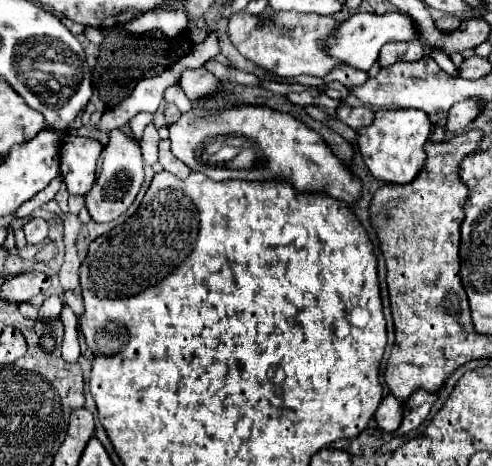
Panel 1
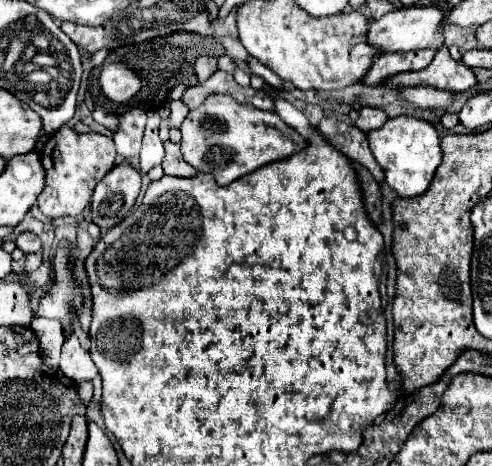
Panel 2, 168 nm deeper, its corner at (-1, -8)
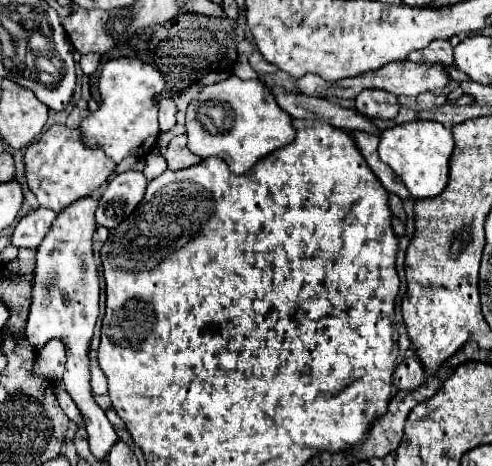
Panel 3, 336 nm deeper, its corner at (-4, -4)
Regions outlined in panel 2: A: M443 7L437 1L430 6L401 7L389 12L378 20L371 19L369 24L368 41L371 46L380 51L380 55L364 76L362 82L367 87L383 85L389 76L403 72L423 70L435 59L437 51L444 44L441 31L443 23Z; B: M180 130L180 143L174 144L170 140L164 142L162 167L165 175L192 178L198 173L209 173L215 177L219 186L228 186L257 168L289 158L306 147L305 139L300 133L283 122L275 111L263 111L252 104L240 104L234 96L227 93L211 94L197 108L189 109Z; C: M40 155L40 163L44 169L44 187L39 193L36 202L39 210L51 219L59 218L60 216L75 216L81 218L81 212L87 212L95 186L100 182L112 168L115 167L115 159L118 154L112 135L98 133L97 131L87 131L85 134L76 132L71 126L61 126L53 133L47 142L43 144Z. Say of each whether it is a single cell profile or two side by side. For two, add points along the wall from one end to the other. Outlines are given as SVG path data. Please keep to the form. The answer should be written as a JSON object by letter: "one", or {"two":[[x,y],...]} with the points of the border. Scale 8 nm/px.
{"A":{"two":[[437,49],[434,47],[422,47],[420,49],[380,53]]},"B":{"two":[[180,143],[179,149],[182,157],[197,173]]},"C":"one"}

